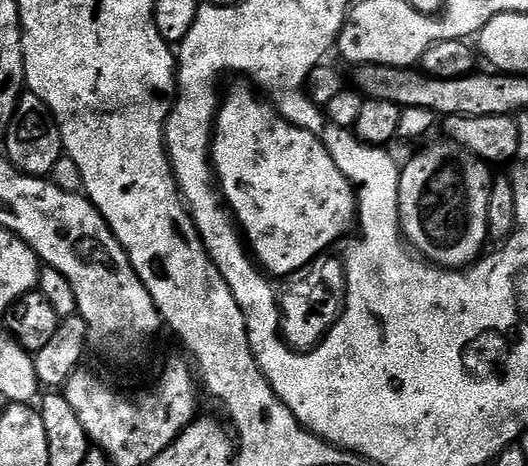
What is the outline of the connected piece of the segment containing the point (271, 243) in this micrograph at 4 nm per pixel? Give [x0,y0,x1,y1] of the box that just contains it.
[210,84,356,277]

